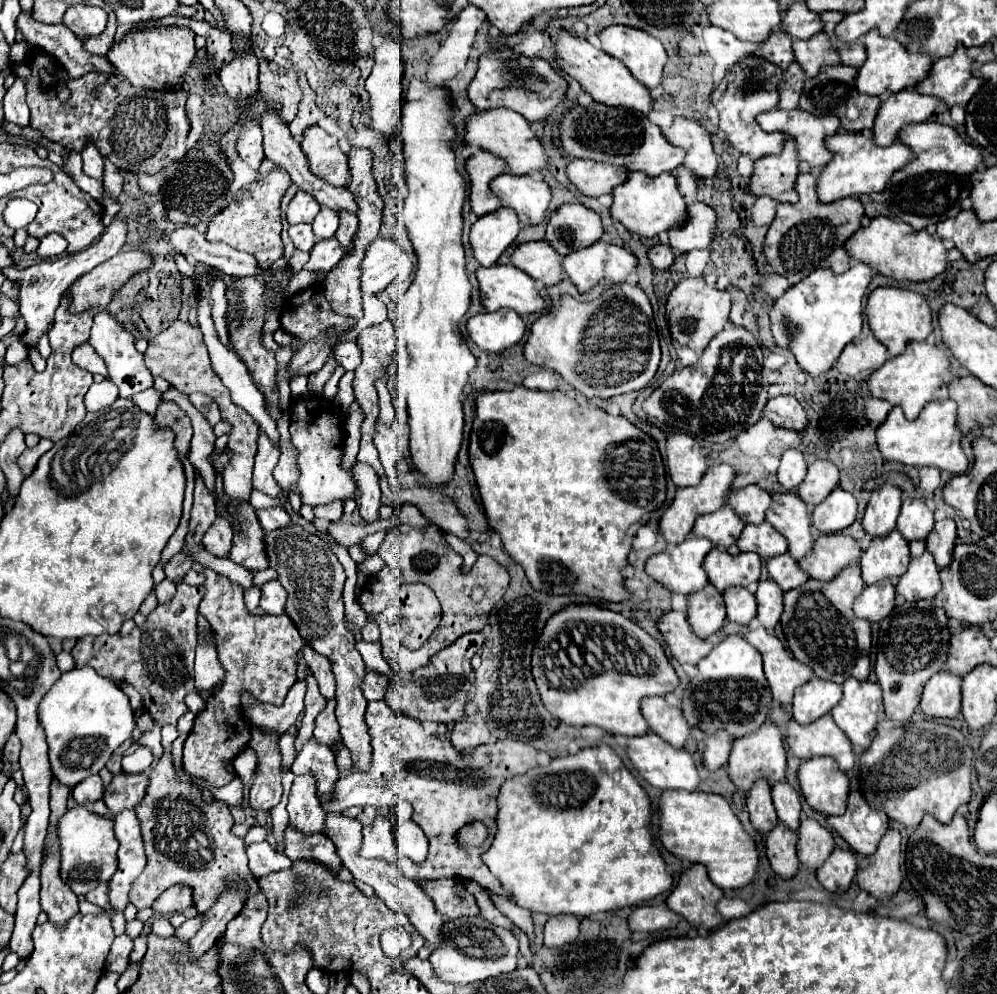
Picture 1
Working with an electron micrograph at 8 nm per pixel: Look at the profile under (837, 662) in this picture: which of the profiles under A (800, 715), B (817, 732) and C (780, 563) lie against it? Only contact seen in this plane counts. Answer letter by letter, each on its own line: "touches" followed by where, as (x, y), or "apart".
A: touches (828, 679)
B: apart
C: touches (798, 586)

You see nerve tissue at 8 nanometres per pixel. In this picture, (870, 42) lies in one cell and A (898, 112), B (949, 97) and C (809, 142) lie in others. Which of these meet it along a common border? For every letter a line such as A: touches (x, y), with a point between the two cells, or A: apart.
A: touches (898, 91)
B: touches (927, 74)
C: apart

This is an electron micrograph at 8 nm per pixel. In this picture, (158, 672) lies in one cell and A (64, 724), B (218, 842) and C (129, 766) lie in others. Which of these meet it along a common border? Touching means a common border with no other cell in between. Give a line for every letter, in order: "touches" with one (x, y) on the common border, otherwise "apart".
A: touches (96, 671)
B: touches (165, 725)
C: touches (139, 747)

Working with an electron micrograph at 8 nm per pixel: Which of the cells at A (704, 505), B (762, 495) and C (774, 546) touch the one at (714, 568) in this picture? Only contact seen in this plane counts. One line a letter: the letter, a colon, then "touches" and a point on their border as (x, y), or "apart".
A: apart
B: apart
C: touches (752, 551)

